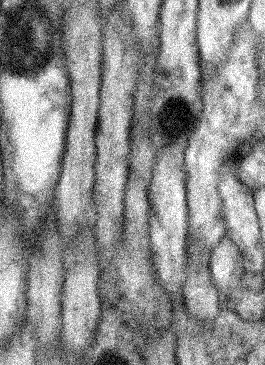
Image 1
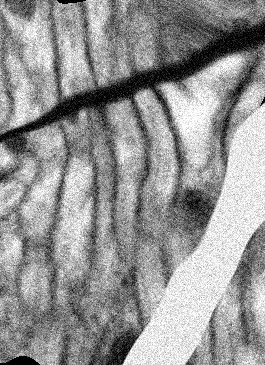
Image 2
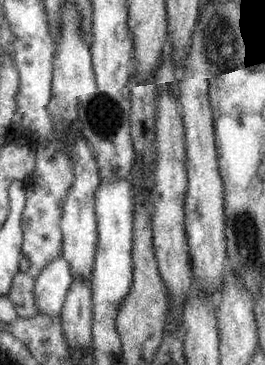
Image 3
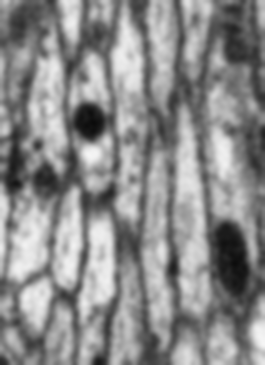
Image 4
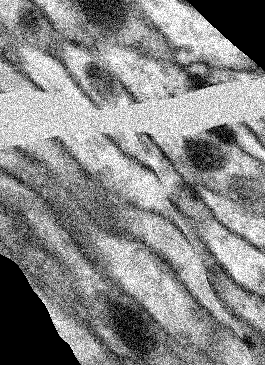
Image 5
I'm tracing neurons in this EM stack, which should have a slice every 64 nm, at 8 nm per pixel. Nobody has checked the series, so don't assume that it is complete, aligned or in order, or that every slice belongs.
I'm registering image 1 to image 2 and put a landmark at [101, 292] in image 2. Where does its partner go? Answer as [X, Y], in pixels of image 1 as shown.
[141, 314]

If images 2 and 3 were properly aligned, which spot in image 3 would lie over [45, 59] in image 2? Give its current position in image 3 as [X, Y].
[40, 51]

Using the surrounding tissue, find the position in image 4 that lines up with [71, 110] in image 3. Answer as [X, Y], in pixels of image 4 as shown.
[56, 115]

